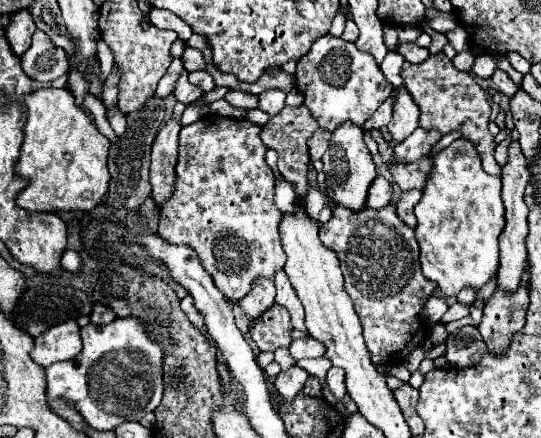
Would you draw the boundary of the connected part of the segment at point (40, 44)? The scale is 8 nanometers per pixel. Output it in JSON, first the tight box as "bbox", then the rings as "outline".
{"bbox":[22,31,68,83],"outline":[[[36,31],[30,49],[22,57],[22,69],[30,79],[48,83],[68,73],[68,59],[44,31]]]}

